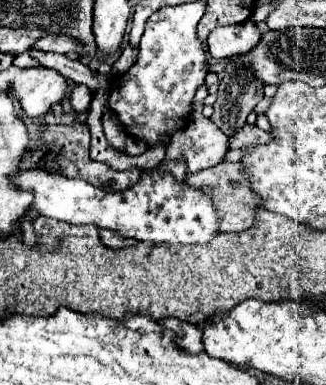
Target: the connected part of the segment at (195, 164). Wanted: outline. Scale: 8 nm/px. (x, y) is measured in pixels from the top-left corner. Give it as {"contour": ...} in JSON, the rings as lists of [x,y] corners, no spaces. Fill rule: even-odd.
{"contour":[[[204,84],[197,90],[193,102],[196,105],[196,110],[193,114],[192,121],[188,123],[186,131],[178,131],[172,136],[171,142],[167,146],[165,159],[180,160],[185,159],[188,173],[198,173],[202,169],[214,167],[220,161],[224,161],[226,153],[228,153],[228,137],[210,121],[202,115],[202,108],[204,106],[203,100],[208,96],[208,88]]]}

